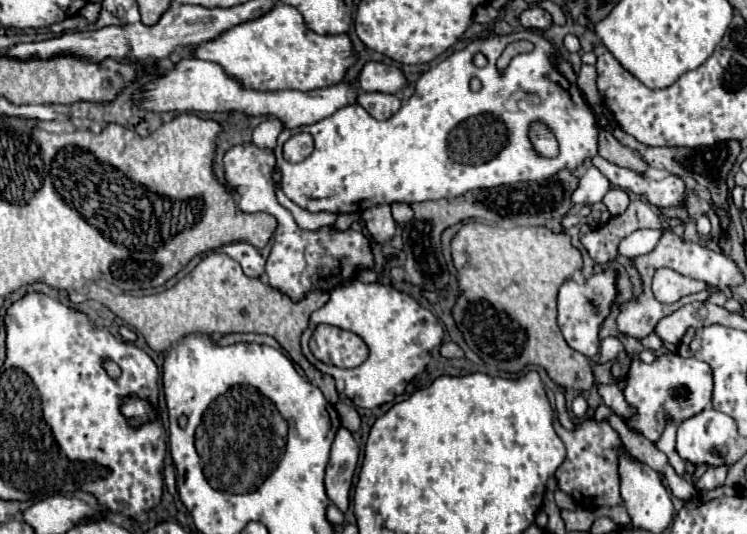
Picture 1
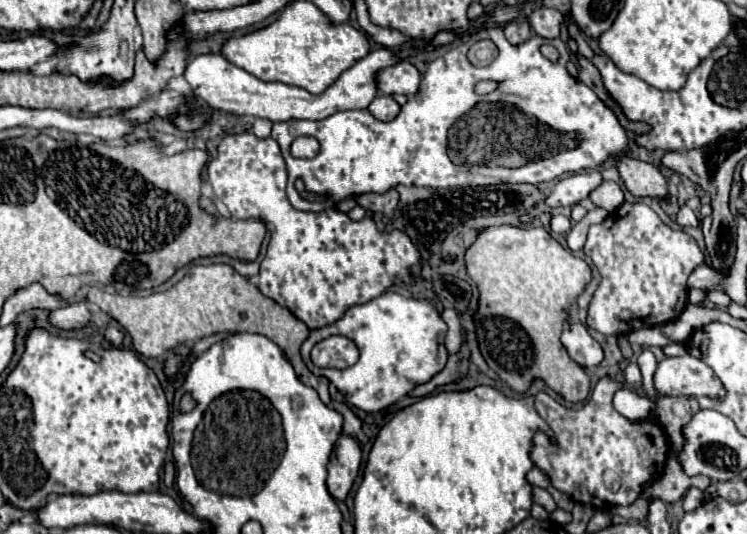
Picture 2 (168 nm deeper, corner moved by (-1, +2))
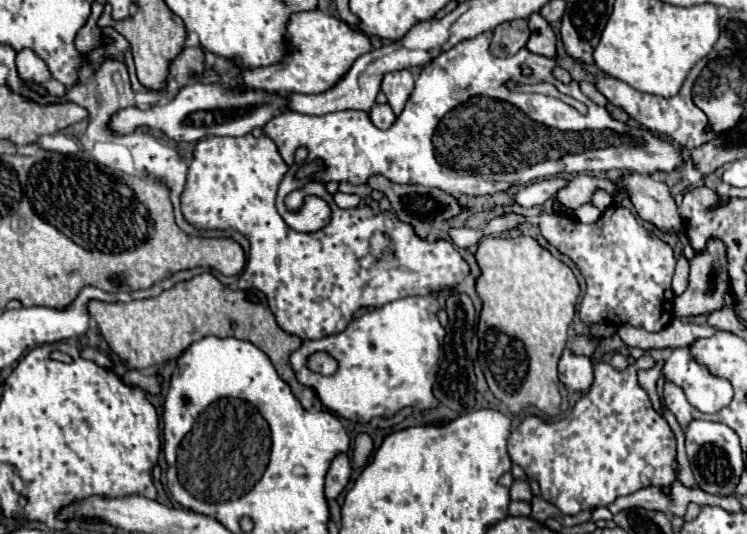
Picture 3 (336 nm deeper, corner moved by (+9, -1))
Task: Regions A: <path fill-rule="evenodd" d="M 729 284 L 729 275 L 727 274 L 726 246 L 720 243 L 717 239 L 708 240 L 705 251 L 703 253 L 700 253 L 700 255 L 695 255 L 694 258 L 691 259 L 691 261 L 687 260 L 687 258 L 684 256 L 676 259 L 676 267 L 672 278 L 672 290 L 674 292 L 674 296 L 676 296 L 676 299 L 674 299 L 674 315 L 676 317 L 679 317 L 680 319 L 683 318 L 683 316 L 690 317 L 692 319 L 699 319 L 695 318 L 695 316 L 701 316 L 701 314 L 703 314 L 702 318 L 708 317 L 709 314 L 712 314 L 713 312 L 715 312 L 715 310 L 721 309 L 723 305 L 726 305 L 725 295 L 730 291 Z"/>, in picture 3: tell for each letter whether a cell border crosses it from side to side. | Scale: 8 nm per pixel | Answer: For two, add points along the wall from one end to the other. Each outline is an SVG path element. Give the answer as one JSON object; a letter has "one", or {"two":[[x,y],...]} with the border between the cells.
{"A":{"two":[[690,261],[688,284],[676,297]]}}

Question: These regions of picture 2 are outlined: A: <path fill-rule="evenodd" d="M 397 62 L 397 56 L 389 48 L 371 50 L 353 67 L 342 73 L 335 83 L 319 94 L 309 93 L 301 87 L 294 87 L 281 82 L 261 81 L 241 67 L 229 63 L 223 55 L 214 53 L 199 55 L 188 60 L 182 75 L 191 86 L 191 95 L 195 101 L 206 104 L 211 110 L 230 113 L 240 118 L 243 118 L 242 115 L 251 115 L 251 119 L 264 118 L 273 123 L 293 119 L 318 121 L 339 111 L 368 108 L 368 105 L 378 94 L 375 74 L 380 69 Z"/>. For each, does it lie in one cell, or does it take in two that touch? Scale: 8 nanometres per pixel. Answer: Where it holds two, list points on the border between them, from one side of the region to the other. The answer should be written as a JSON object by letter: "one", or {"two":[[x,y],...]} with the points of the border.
{"A":"one"}

